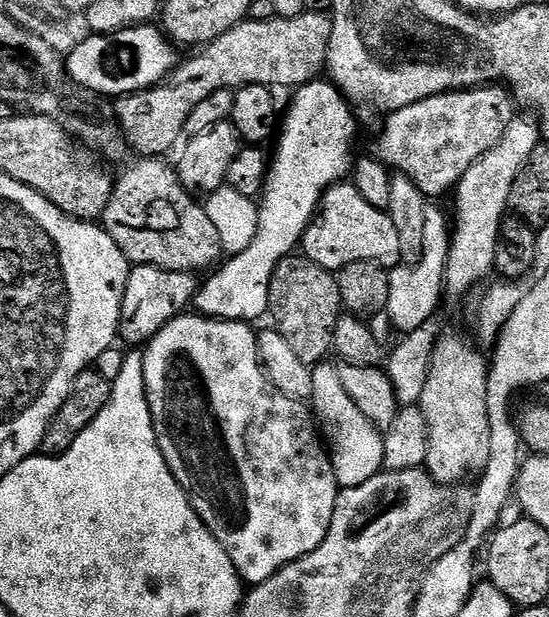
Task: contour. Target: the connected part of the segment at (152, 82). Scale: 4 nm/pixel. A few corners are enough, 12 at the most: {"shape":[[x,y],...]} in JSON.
{"shape":[[153,24],[90,33],[63,69],[93,96],[164,82],[179,62]]}

